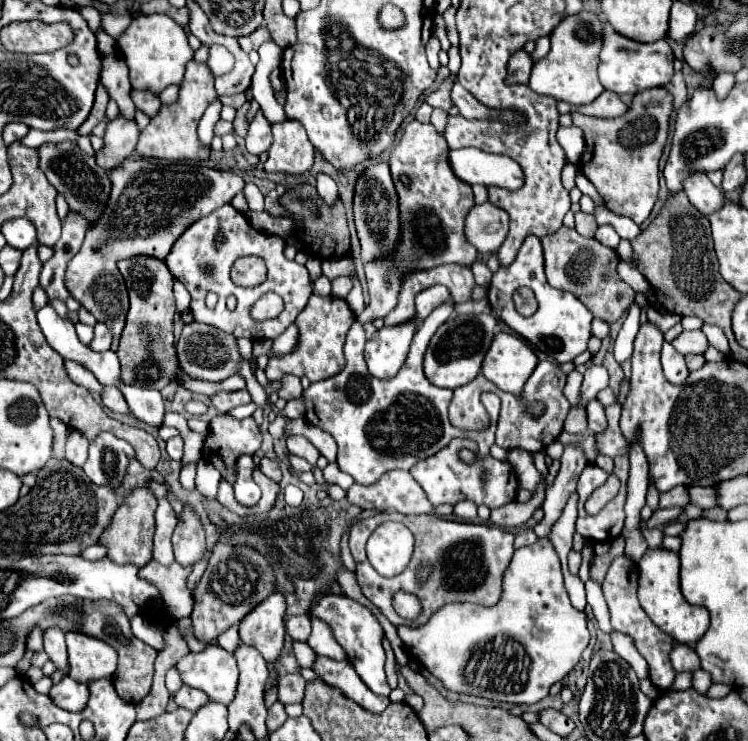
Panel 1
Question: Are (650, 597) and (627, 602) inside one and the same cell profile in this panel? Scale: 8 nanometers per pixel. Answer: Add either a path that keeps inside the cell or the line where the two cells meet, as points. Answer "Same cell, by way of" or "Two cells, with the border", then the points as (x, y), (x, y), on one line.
Two cells, with the border (638, 564), (638, 598), (641, 607), (649, 615), (651, 621), (665, 631), (665, 633), (671, 635), (676, 642)

